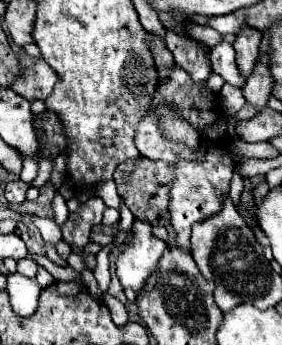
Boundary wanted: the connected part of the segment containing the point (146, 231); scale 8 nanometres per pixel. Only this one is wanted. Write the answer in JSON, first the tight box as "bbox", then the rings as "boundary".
{"bbox":[117,220,167,296],"boundary":[[[135,220],[135,238],[117,258],[117,276],[123,288],[135,290],[139,296],[145,288],[147,278],[157,268],[167,244],[151,234],[151,224]]]}

